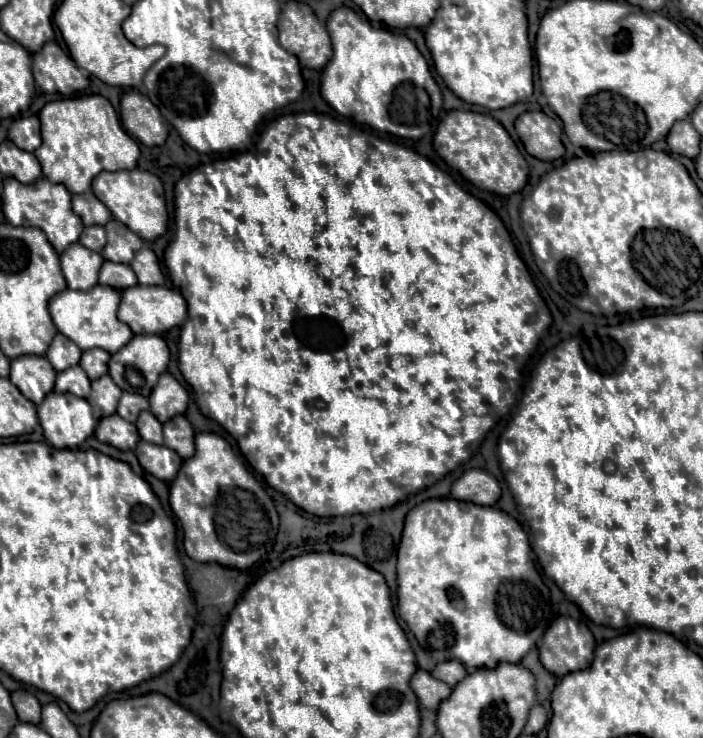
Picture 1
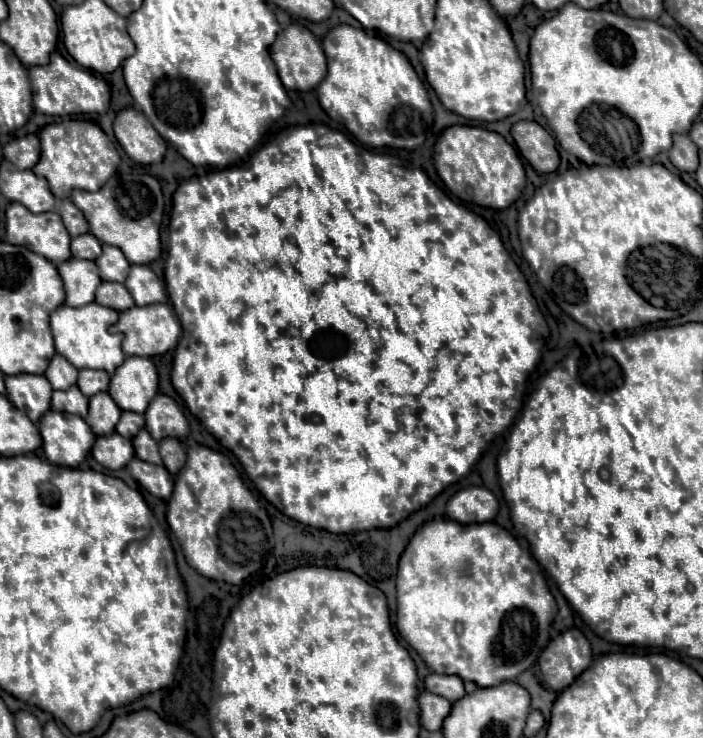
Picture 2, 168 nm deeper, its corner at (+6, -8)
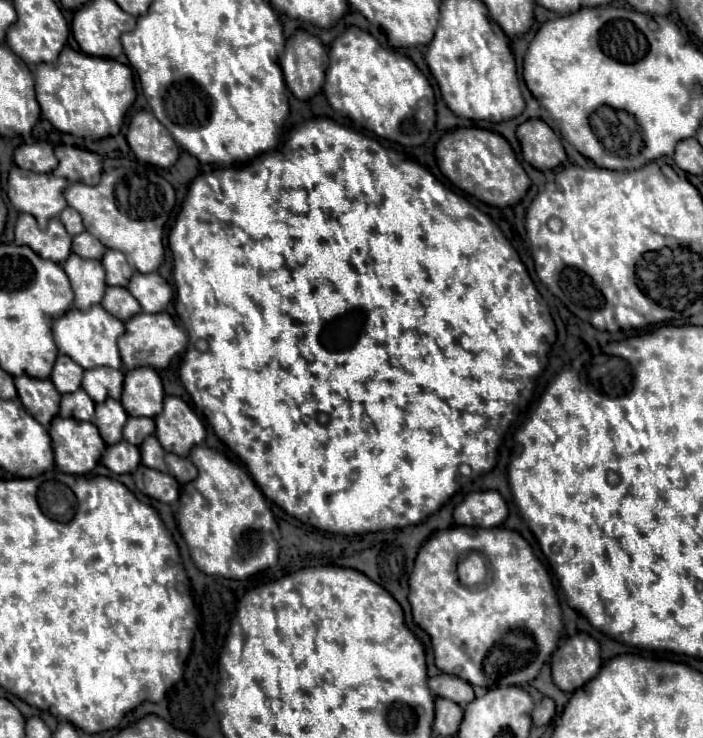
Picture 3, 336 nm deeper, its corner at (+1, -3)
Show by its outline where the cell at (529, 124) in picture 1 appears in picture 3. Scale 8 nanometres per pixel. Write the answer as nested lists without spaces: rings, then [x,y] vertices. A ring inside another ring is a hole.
[[[529,119],[517,127],[523,159],[539,171],[555,169],[565,161],[565,149],[555,131],[541,119]]]

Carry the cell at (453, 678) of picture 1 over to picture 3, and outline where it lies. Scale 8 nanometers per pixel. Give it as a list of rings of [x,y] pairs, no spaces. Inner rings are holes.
[[[441,673],[439,677],[429,679],[429,687],[431,687],[435,697],[443,697],[443,699],[455,701],[461,707],[467,707],[475,699],[473,687],[467,681],[463,681],[459,677],[453,677],[453,675]]]

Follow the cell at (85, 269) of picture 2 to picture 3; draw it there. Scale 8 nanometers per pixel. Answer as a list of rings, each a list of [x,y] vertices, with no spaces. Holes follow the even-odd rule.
[[[71,253],[67,257],[67,261],[61,265],[63,265],[63,269],[71,281],[73,293],[75,293],[75,303],[73,303],[75,309],[85,311],[85,309],[101,303],[103,293],[107,289],[105,271],[103,271],[101,261],[83,259],[83,257]]]

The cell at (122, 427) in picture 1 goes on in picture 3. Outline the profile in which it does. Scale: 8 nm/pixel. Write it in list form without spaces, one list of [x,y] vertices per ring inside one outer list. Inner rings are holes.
[[[119,441],[111,447],[107,447],[107,451],[103,453],[103,459],[101,463],[117,473],[117,475],[123,475],[123,473],[133,473],[139,465],[141,465],[141,457],[139,457],[139,449],[127,441]]]

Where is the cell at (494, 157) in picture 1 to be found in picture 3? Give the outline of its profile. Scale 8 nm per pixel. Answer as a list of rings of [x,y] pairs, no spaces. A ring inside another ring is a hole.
[[[455,129],[445,133],[437,147],[435,157],[441,173],[459,189],[473,195],[475,199],[493,205],[493,207],[509,207],[523,199],[529,189],[529,177],[521,163],[517,161],[511,145],[499,133],[487,129]]]

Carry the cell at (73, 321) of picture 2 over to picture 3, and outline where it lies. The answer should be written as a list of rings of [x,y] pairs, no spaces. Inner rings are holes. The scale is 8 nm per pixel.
[[[95,305],[87,311],[71,309],[63,317],[59,317],[53,323],[53,337],[55,337],[59,353],[71,357],[83,369],[95,369],[95,367],[103,367],[103,365],[121,369],[117,339],[119,339],[119,335],[123,335],[123,327],[125,325],[119,319],[115,319],[111,313],[107,313],[101,305]]]

